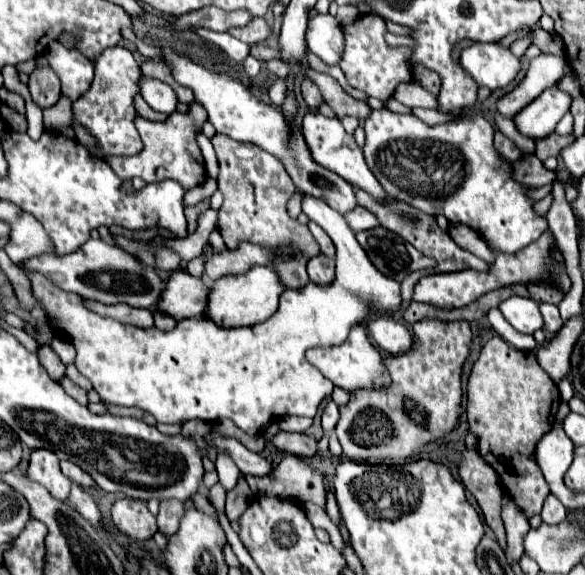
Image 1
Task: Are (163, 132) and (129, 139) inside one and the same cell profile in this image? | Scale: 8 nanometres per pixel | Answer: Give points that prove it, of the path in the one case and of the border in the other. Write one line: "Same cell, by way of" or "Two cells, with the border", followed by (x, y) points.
Two cells, with the border (104, 157), (107, 155), (131, 156), (143, 150), (141, 136), (134, 124), (135, 117), (138, 114)

